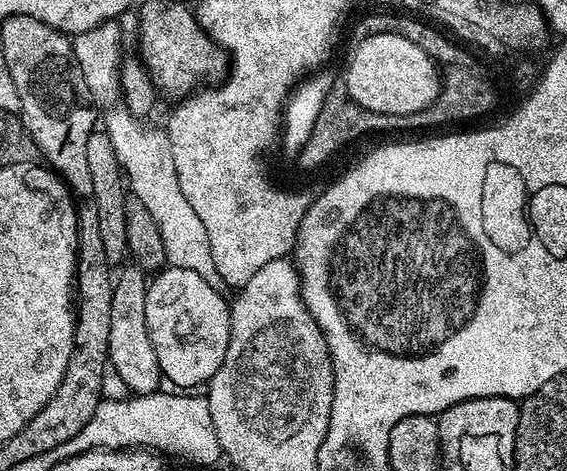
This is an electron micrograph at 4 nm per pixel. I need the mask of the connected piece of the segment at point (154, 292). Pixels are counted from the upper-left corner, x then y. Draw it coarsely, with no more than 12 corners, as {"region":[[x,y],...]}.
{"region":[[198,273],[148,283],[161,376],[197,388],[222,365],[231,308]]}

